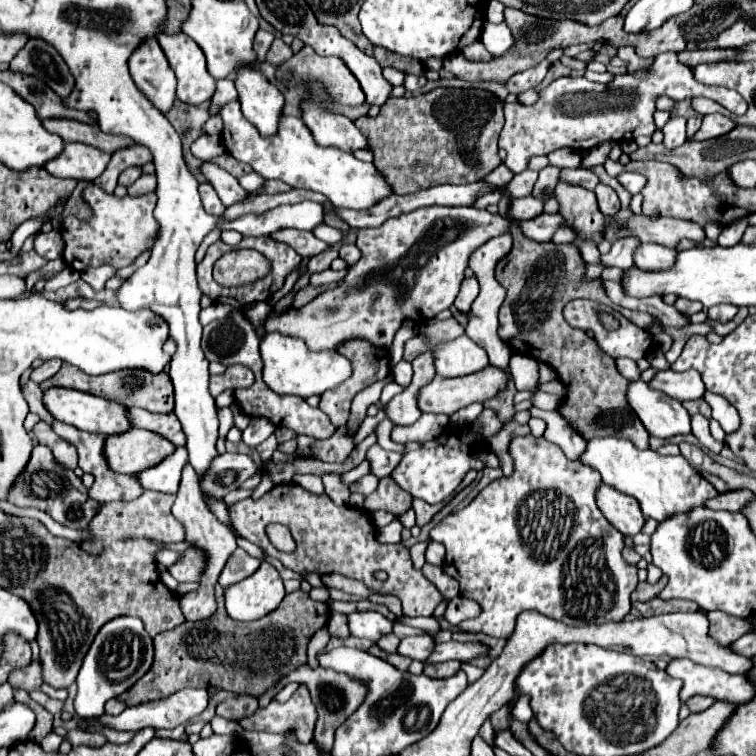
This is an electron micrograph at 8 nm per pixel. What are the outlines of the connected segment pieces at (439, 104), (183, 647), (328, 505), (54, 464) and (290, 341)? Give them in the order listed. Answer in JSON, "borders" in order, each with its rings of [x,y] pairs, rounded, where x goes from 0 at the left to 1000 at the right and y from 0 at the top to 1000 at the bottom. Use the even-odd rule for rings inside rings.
{"borders":[[[[574,118],[553,128],[516,131],[503,142],[500,155],[476,155],[471,168],[481,173],[487,192],[495,200],[495,218],[508,226],[521,255],[537,258],[553,250],[566,250],[585,242],[627,242],[638,239],[661,218],[659,179],[667,168],[664,134],[638,118]]],[[[286,774],[286,790],[288,806],[278,819],[241,824],[204,843],[206,866],[196,893],[190,893],[180,909],[164,914],[159,927],[167,933],[183,933],[220,922],[246,906],[299,911],[315,919],[344,922],[384,888],[405,880],[407,845],[434,821],[437,811],[431,798],[418,798],[407,790],[407,784],[394,779],[378,787],[376,798],[370,798],[370,803],[352,816],[339,821],[310,821],[296,806],[296,779],[291,774]]],[[[373,639],[373,642],[362,642],[341,663],[328,657],[310,668],[302,668],[302,681],[315,710],[328,713],[331,718],[339,718],[352,729],[354,737],[370,739],[376,750],[397,761],[447,758],[460,766],[479,769],[487,779],[503,787],[524,787],[532,795],[534,813],[545,813],[545,816],[550,813],[569,816],[577,800],[585,795],[585,787],[579,784],[574,771],[569,771],[561,763],[558,753],[550,753],[545,747],[540,724],[534,724],[532,718],[521,718],[521,721],[503,718],[497,713],[497,694],[495,694],[492,679],[487,679],[484,673],[466,671],[466,668],[444,668],[431,652],[418,655],[392,639]],[[354,692],[373,692],[384,700],[392,716],[392,729],[386,734],[370,731],[354,716],[349,702]],[[497,753],[505,753],[513,758],[511,771],[500,771],[492,763]]],[[[61,589],[45,591],[37,618],[32,620],[32,628],[26,628],[24,644],[16,644],[16,655],[11,655],[11,663],[24,671],[45,671],[61,676],[71,689],[93,700],[116,697],[135,671],[135,665],[124,663],[116,655],[116,644],[111,644],[108,634],[95,620],[79,615]]],[[[354,440],[344,454],[344,467],[349,478],[349,507],[370,522],[426,522],[434,515],[447,512],[466,496],[466,485],[455,470],[447,464],[410,464],[399,448],[378,446],[370,440]]]]}

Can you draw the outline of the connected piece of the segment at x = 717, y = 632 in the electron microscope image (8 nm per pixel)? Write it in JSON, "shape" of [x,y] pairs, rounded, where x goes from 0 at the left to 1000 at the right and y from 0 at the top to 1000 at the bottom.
{"shape":[[[939,808],[937,821],[939,821],[939,843],[955,856],[971,851],[974,845],[979,845],[984,837],[992,835],[992,824],[987,819],[974,819],[968,813],[958,813],[955,808]]]}

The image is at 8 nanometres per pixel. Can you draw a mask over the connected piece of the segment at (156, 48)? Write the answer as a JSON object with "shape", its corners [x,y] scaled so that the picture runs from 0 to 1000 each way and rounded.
{"shape":[[[196,52],[183,62],[172,81],[172,99],[190,128],[214,149],[225,147],[233,134],[233,99],[222,86],[217,67],[206,52]]]}

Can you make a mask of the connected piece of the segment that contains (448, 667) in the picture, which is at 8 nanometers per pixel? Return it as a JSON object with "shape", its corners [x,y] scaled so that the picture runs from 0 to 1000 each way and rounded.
{"shape":[[[590,874],[590,877],[566,877],[561,882],[561,890],[574,896],[574,898],[587,898],[587,896],[595,896],[601,893],[603,888],[608,885],[608,877],[603,874]]]}

